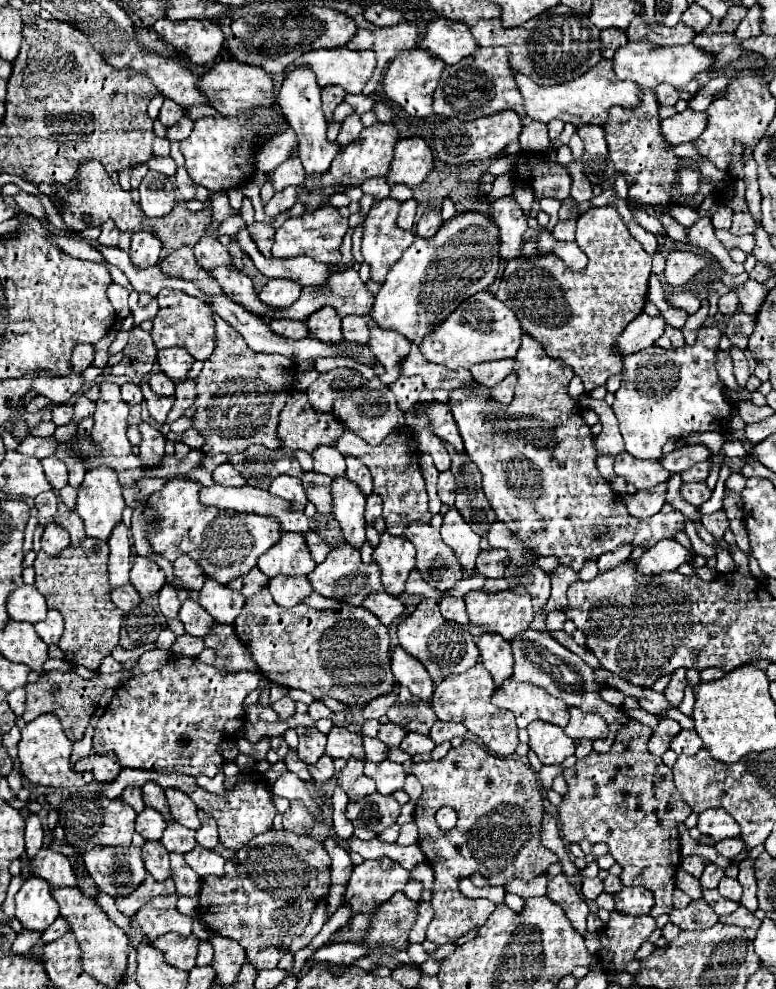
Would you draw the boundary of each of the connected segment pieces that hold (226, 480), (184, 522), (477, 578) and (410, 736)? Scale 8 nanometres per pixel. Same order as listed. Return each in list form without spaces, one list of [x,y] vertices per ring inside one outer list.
[[[223,463],[213,471],[213,481],[219,485],[231,485],[231,487],[245,485],[245,479],[239,477],[235,467],[229,467],[229,463]]]
[[[177,477],[167,481],[161,491],[149,497],[147,505],[159,513],[159,523],[149,531],[153,551],[171,563],[181,555],[189,555],[201,565],[207,579],[215,579],[221,585],[229,585],[233,579],[247,575],[257,565],[259,555],[271,549],[283,535],[275,517],[203,507],[199,503],[199,483],[189,479]]]
[[[471,575],[471,577],[467,577],[467,579],[461,579],[461,581],[459,581],[453,589],[449,589],[445,595],[447,595],[447,597],[465,597],[469,591],[477,591],[477,587],[479,587],[479,591],[487,591],[485,585],[487,585],[485,577],[481,577],[481,575]]]
[[[407,733],[405,739],[401,741],[399,749],[409,753],[409,755],[417,755],[417,753],[429,753],[435,747],[435,743],[431,741],[429,735],[415,735],[415,733]]]

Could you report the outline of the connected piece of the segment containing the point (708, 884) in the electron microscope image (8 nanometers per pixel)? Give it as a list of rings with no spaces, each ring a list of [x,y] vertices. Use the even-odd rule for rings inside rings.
[[[707,865],[705,867],[705,871],[703,871],[703,875],[701,875],[701,887],[703,889],[715,889],[717,885],[719,885],[719,881],[721,881],[721,877],[723,877],[725,873],[723,873],[723,869],[719,869],[717,865]]]

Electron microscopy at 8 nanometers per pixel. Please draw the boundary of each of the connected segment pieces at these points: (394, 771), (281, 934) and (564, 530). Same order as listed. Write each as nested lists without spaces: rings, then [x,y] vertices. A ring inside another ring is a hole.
[[[365,761],[363,775],[367,775],[377,783],[377,791],[381,795],[393,795],[397,789],[403,789],[405,783],[405,771],[401,763],[393,761],[383,761],[383,763]]]
[[[269,829],[235,853],[225,872],[223,877],[203,879],[197,917],[211,933],[241,943],[259,971],[277,967],[289,943],[307,927],[317,903],[329,895],[331,859],[323,843]]]
[[[525,335],[517,353],[515,375],[515,399],[507,407],[491,401],[489,389],[483,385],[477,385],[475,391],[451,391],[449,407],[465,441],[465,453],[483,475],[483,491],[497,515],[497,521],[507,523],[511,533],[523,541],[523,547],[531,549],[535,555],[551,555],[561,565],[579,571],[585,561],[597,561],[599,555],[621,545],[647,549],[651,543],[675,539],[679,531],[685,531],[685,515],[675,511],[671,505],[663,505],[663,509],[649,521],[631,517],[621,497],[617,497],[611,485],[601,477],[595,467],[597,453],[591,443],[591,429],[585,425],[577,401],[573,401],[567,393],[573,377],[567,365],[559,363],[559,359],[555,361],[547,357],[535,339]]]

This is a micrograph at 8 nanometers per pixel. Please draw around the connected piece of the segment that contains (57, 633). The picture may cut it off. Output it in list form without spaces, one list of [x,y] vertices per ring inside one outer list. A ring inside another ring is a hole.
[[[49,609],[47,619],[35,625],[37,635],[47,643],[47,645],[57,645],[61,635],[63,635],[63,617],[59,611]]]

